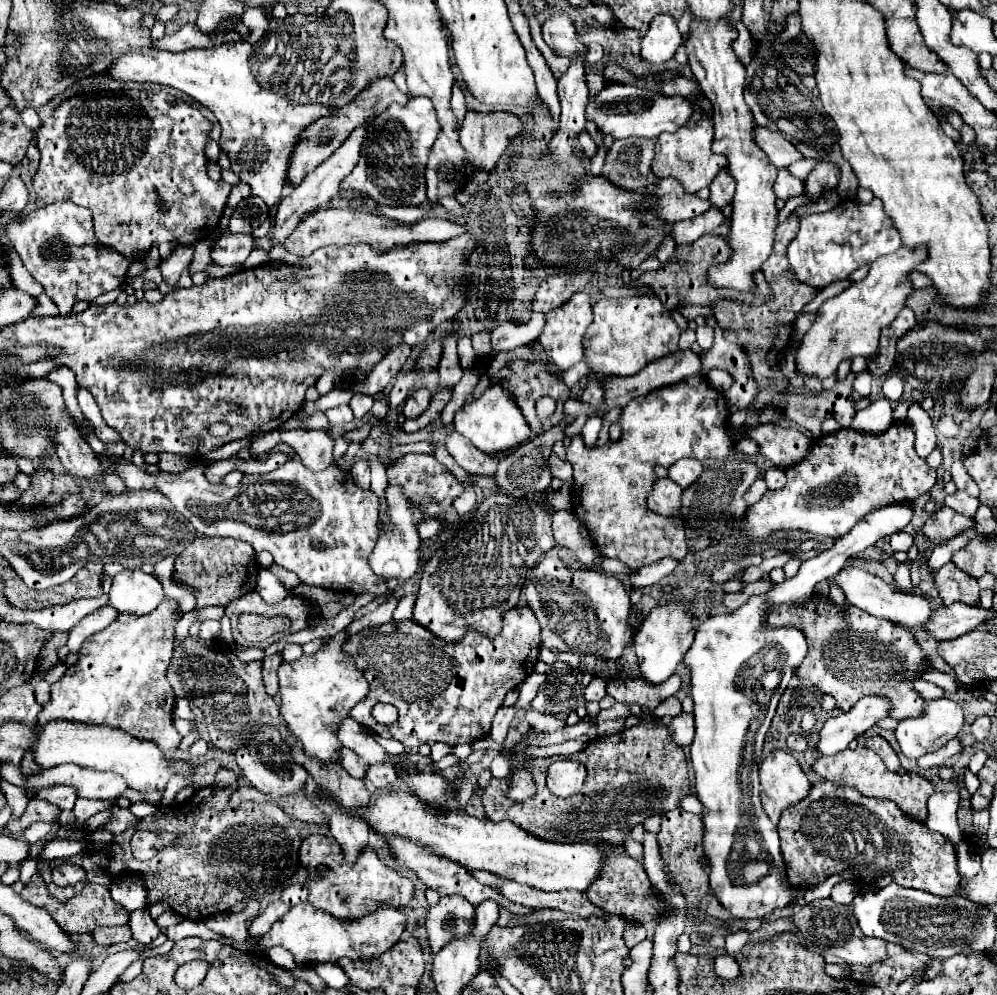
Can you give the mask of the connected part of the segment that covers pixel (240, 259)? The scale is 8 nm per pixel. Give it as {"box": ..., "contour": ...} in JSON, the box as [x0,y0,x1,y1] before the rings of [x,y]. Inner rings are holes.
{"box":[212,232,256,266],"contour":[[[226,232],[220,236],[216,246],[212,248],[212,260],[218,266],[244,264],[244,260],[250,256],[254,246],[256,246],[256,240],[252,234]]]}

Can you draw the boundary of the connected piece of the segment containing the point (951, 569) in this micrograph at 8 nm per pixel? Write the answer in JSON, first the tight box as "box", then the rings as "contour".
{"box":[932,564,980,604],"contour":[[[946,564],[940,570],[932,570],[932,576],[944,604],[954,604],[954,602],[978,604],[978,592],[980,592],[978,580],[970,578],[954,564]]]}

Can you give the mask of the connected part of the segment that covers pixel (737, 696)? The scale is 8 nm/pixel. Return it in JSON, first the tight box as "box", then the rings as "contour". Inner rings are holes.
{"box":[682,504,912,918],"contour":[[[910,504],[884,506],[884,510],[866,514],[850,534],[838,538],[830,550],[804,560],[794,578],[776,584],[766,594],[748,598],[746,604],[732,614],[710,616],[696,626],[694,642],[682,660],[690,678],[696,720],[690,758],[696,772],[696,794],[704,804],[704,850],[710,860],[710,888],[734,918],[764,918],[772,910],[788,906],[798,892],[788,884],[784,874],[778,830],[760,804],[758,764],[776,704],[794,676],[794,668],[804,660],[808,646],[804,634],[796,628],[768,630],[762,626],[764,610],[776,602],[804,602],[804,598],[812,596],[814,586],[838,574],[850,556],[864,552],[880,538],[902,532],[912,520],[912,514]],[[772,670],[780,674],[780,682],[774,690],[766,690],[762,688],[762,678]],[[748,818],[764,818],[764,836],[756,838],[760,846],[754,848],[754,852],[748,850],[750,838],[740,834],[740,830],[750,824]]]}

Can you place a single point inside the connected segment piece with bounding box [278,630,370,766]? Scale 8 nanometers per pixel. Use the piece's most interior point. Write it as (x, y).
(318, 691)

